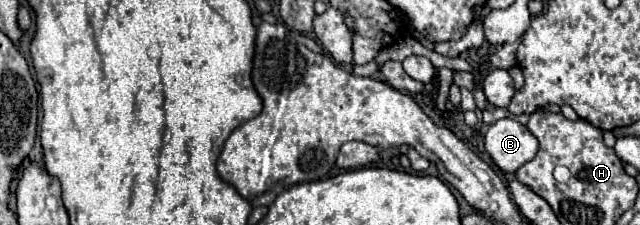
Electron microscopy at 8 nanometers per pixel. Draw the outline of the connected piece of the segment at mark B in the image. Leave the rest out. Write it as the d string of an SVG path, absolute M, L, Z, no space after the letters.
M502 118L494 122L488 128L484 142L492 162L508 174L514 174L538 152L538 140L528 132L526 126L512 118Z

